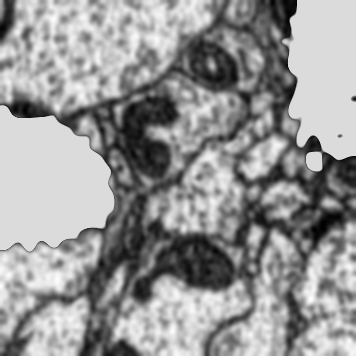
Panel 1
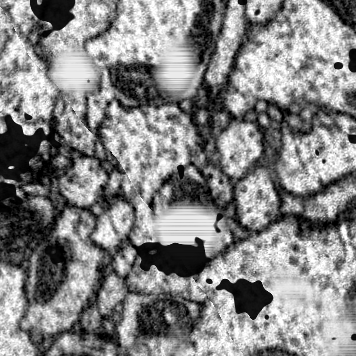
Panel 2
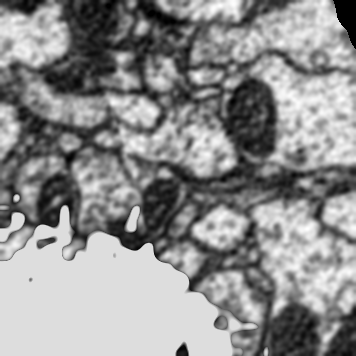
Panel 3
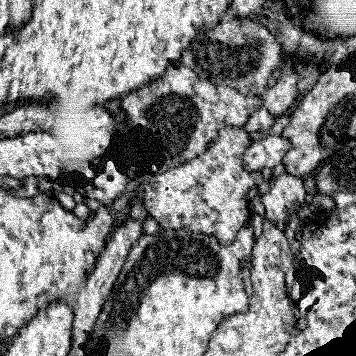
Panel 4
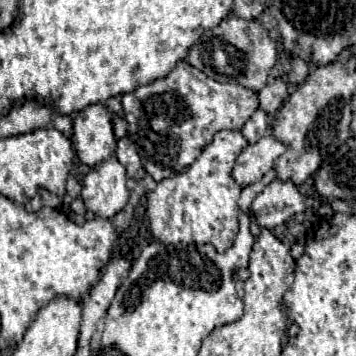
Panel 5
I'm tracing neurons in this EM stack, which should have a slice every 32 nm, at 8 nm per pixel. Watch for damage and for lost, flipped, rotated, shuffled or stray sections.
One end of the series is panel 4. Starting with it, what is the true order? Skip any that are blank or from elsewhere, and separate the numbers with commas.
4, 2, 5, 1, 3

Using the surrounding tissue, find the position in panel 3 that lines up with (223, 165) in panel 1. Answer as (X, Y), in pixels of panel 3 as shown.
(152, 140)

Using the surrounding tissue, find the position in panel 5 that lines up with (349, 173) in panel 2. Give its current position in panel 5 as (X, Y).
(4, 138)

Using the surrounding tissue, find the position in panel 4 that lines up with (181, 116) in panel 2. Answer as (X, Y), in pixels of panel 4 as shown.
(158, 218)

